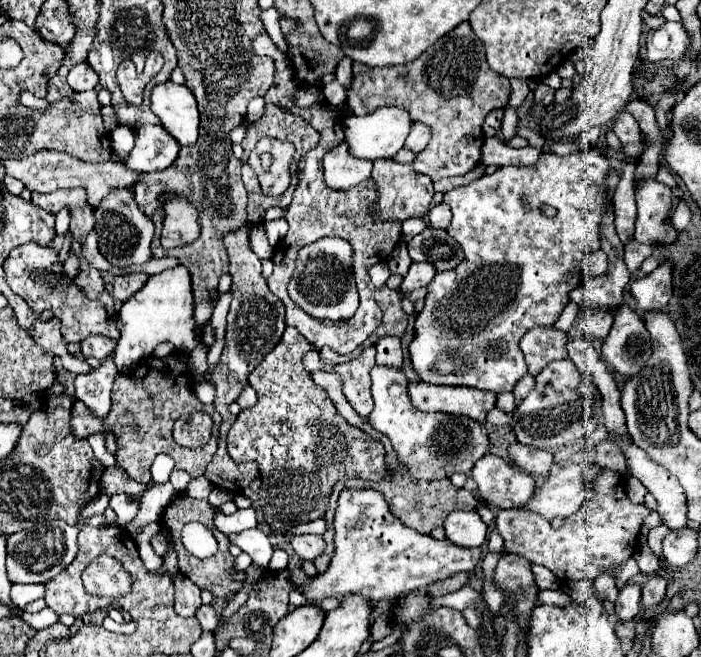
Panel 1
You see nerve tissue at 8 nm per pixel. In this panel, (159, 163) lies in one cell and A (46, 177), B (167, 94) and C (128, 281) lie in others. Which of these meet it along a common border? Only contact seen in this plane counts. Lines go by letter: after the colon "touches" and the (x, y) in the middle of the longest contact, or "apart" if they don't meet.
A: touches (130, 168)
B: touches (170, 134)
C: apart

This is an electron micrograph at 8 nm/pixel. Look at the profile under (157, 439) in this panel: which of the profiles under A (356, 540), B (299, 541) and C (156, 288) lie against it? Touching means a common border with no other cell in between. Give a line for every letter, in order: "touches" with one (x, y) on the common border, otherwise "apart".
A: apart
B: apart
C: touches (131, 369)

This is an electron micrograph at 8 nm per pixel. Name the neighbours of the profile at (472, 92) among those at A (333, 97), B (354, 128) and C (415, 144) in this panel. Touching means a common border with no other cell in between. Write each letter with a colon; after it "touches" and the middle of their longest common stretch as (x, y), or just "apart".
A: touches (345, 94)
B: touches (384, 106)
C: touches (431, 133)

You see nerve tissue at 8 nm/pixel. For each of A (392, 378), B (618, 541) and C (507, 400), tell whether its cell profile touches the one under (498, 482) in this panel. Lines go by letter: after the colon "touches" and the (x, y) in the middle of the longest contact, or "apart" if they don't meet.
A: touches (476, 462)
B: touches (510, 508)
C: apart

